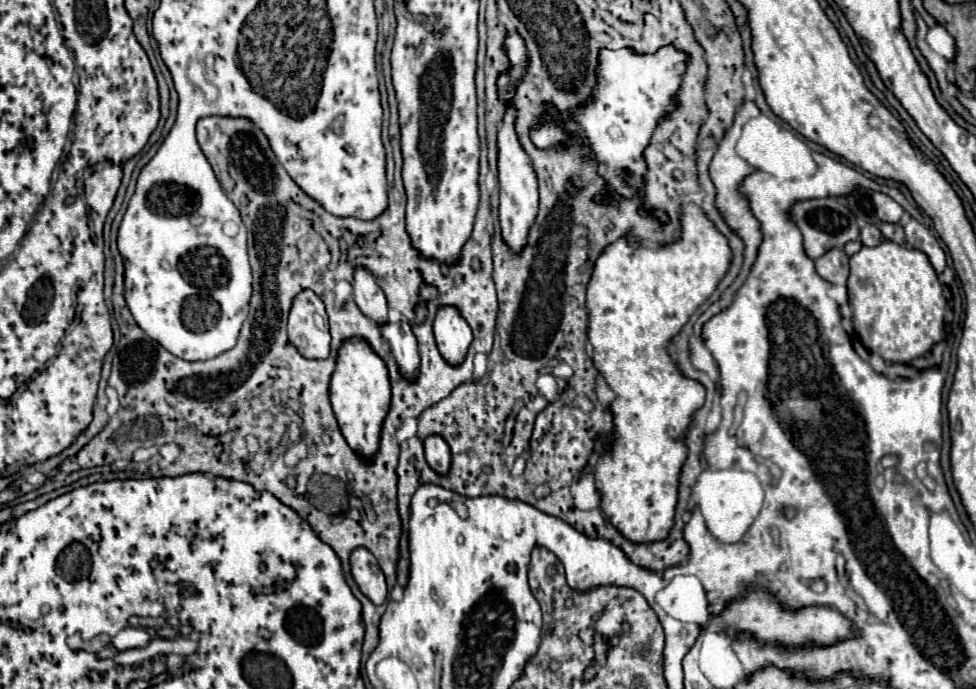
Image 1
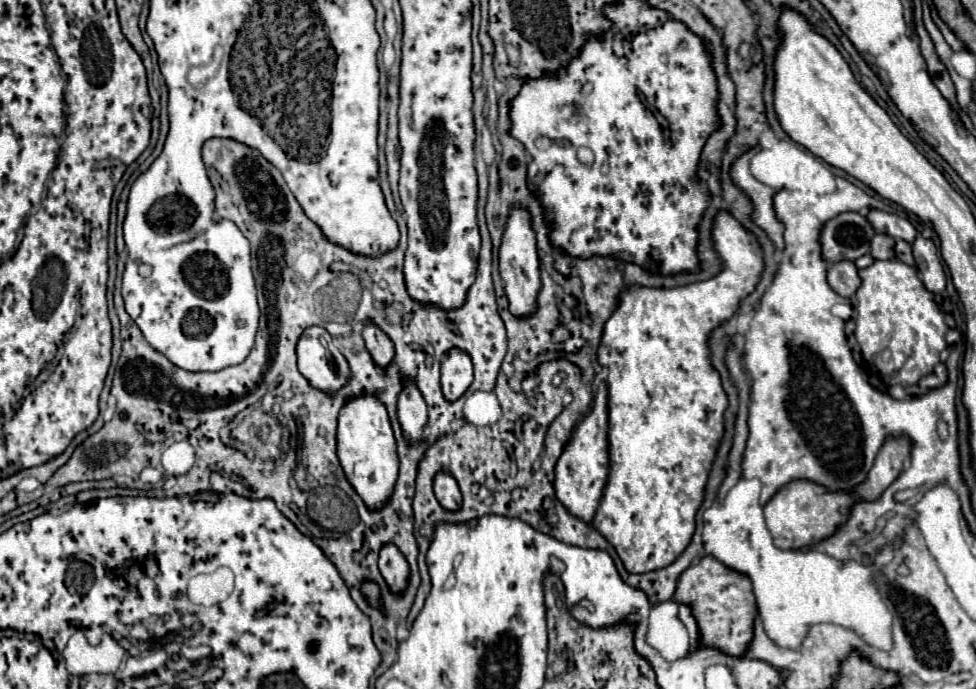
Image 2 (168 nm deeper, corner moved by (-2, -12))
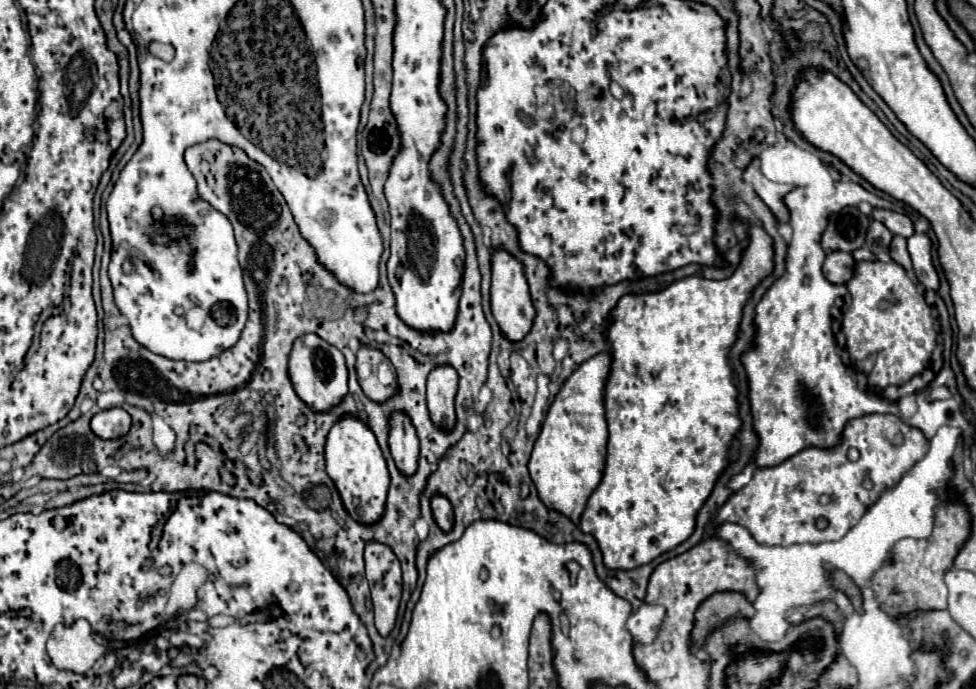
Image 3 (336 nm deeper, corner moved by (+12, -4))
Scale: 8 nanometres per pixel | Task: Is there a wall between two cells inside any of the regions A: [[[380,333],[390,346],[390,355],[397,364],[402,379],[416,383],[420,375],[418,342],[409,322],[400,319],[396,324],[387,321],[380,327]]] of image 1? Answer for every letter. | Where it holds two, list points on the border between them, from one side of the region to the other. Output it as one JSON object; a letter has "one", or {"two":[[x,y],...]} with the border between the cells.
{"A":"one"}

